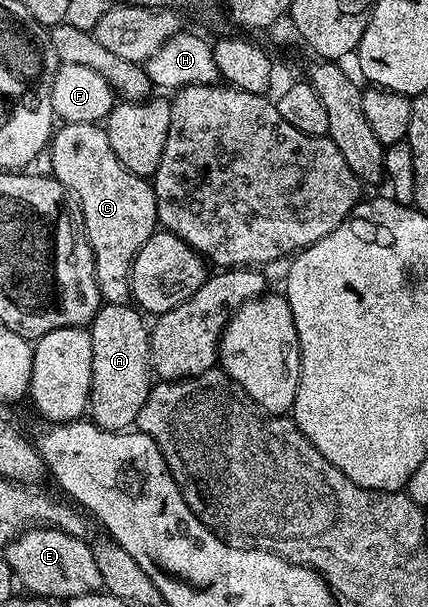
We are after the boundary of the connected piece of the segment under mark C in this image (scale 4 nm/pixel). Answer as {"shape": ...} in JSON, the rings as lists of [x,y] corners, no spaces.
{"shape":[[[67,122],[58,125],[48,147],[47,158],[48,154],[49,162],[53,165],[52,177],[58,178],[70,195],[75,196],[79,207],[85,238],[93,253],[93,271],[102,303],[126,305],[131,298],[131,268],[135,256],[159,226],[152,181],[135,176],[135,172],[119,164],[119,156],[115,156],[111,149],[111,140],[107,140],[104,125],[95,122]]]}

